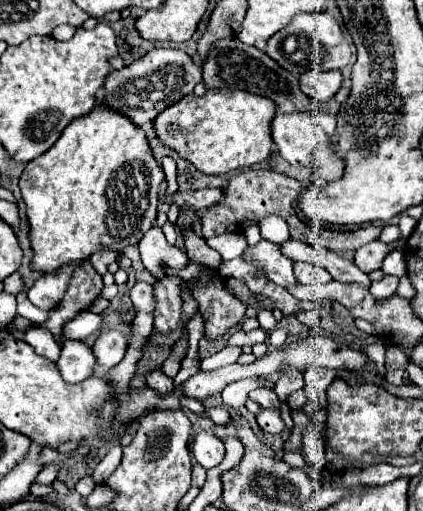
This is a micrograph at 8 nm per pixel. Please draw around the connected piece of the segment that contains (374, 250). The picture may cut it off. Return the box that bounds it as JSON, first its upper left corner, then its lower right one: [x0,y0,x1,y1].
[354,238,404,272]

